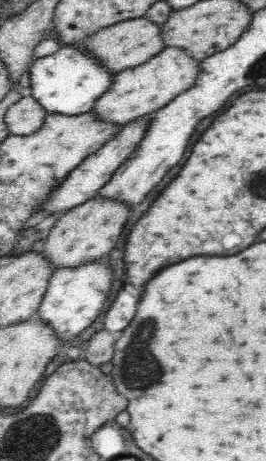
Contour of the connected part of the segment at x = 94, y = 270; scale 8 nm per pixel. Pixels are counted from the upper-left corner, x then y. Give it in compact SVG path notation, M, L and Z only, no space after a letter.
M94 259L76 267L57 268L50 278L44 301L36 315L40 316L46 324L50 324L59 338L67 343L90 327L102 313L113 286L113 278L114 271L109 261L101 263Z

